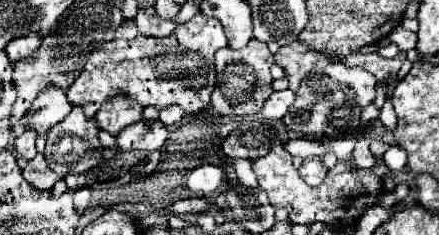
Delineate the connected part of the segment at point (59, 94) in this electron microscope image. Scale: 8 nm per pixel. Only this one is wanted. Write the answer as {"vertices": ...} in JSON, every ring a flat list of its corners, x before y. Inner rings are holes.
{"vertices":[[47,86,27,110,27,128,35,128,37,134,43,134,55,124,59,124,71,112,71,108,73,104,67,100,65,90,57,86]]}

